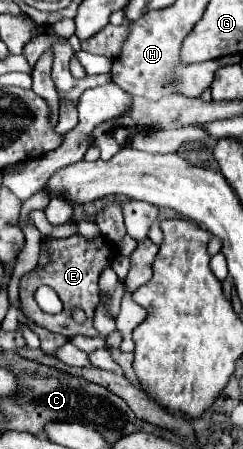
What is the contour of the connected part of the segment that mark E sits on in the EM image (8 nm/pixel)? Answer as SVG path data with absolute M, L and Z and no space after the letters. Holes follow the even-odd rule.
M80 235L74 237L66 237L66 239L48 239L46 247L50 249L50 265L44 265L42 269L34 269L26 275L20 277L20 301L22 301L22 311L26 313L26 317L30 317L32 321L44 325L46 329L60 333L64 337L74 337L74 335L84 335L84 337L96 337L98 331L92 325L94 319L94 309L98 305L98 277L100 273L112 265L112 249L106 243L106 239L98 237L96 241L86 241ZM40 285L48 285L52 287L58 297L64 303L64 313L58 315L48 315L44 311L40 311L40 307L34 301L34 293ZM72 307L82 307L86 313L86 323L84 325L76 325L70 317L70 309Z

